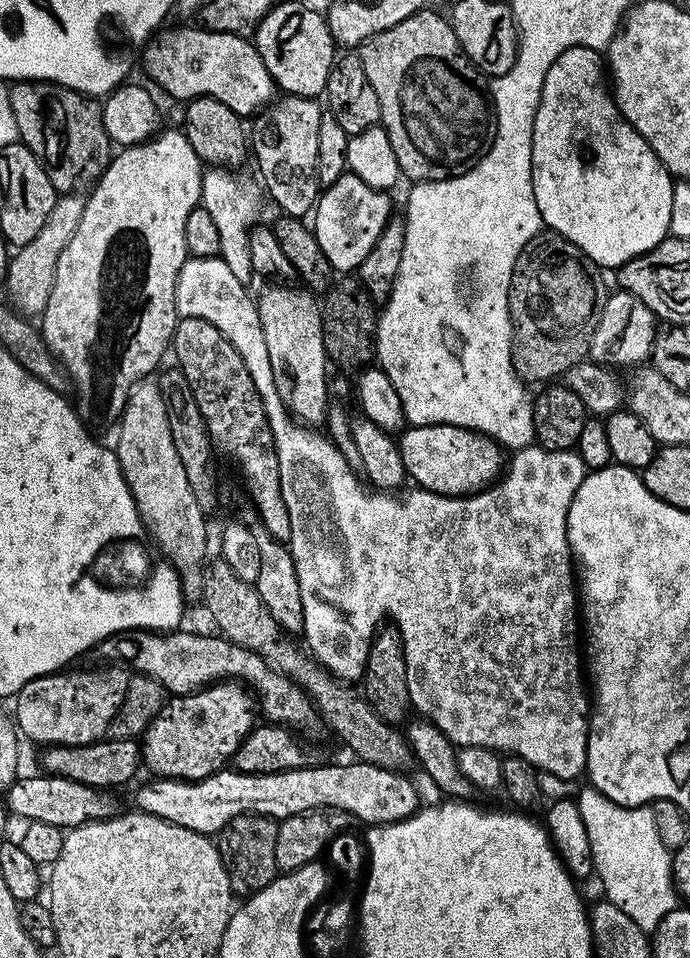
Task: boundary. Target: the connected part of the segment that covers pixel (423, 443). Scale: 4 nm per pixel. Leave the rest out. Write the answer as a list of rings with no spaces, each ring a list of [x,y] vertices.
[[[449,424],[407,427],[397,439],[405,475],[415,485],[443,496],[468,496],[489,487],[504,468],[501,445],[491,437]]]

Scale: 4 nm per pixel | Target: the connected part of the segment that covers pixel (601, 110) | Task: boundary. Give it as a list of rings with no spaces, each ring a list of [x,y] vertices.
[[[571,48],[563,52],[550,66],[546,78],[542,82],[542,94],[538,102],[538,114],[534,118],[534,138],[532,139],[532,185],[534,186],[534,202],[538,202],[541,221],[551,231],[556,232],[562,238],[574,242],[574,246],[582,249],[595,264],[604,270],[621,268],[626,262],[630,262],[635,256],[646,254],[654,246],[661,244],[669,235],[672,190],[674,177],[665,168],[664,163],[654,154],[654,150],[630,126],[618,110],[613,93],[610,91],[609,81],[606,79],[606,68],[602,63],[602,56],[595,48]]]

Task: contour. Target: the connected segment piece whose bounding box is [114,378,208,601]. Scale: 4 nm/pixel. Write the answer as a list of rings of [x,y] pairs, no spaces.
[[[145,378],[132,387],[118,427],[120,437],[114,443],[114,451],[126,478],[126,486],[136,503],[140,523],[159,555],[176,569],[185,597],[189,601],[199,601],[204,594],[205,569],[202,565],[208,552],[208,524],[204,521],[207,520],[205,512],[190,491],[186,470],[178,458],[178,450],[174,448],[162,390],[155,379]]]

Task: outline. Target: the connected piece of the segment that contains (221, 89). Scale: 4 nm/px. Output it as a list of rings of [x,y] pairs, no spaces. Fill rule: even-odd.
[[[195,27],[176,28],[173,32],[161,31],[153,35],[142,48],[145,74],[166,95],[179,102],[213,96],[222,102],[222,106],[230,106],[230,110],[241,118],[252,118],[263,112],[274,99],[274,85],[270,70],[266,70],[266,62],[262,62],[255,43],[238,34]]]

